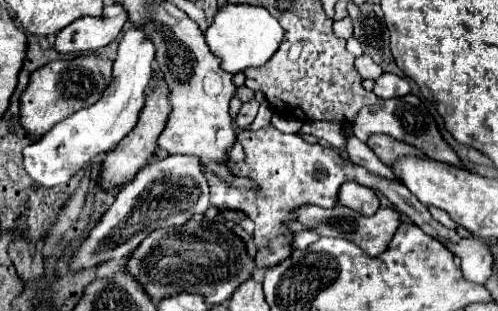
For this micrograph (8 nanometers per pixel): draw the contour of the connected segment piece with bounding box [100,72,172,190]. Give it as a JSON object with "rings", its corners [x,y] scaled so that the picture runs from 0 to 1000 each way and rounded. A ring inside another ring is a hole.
{"rings":[[[321,232],[309,238],[309,289],[297,302],[293,315],[293,334],[281,360],[281,386],[273,399],[273,412],[265,412],[265,424],[257,424],[257,437],[225,482],[213,495],[209,521],[205,521],[205,566],[201,566],[201,592],[217,611],[233,605],[233,598],[249,598],[253,585],[261,585],[273,553],[281,540],[289,540],[301,514],[301,502],[313,489],[313,450],[321,437],[321,424],[329,418],[329,399],[333,399],[333,379],[341,367],[341,334],[337,334],[337,289],[329,283],[329,257],[321,257]]]}

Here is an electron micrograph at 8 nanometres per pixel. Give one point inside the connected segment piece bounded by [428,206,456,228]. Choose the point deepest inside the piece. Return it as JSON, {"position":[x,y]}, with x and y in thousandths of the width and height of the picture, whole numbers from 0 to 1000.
{"position":[882,691]}

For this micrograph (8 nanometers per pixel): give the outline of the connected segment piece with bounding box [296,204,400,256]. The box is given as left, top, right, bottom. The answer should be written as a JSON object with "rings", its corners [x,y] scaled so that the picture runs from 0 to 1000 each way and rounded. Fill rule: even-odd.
{"rings":[[[614,656],[614,662],[602,662],[594,675],[594,707],[614,733],[614,740],[627,740],[635,746],[639,759],[683,759],[711,778],[719,797],[727,797],[731,817],[739,823],[763,823],[763,810],[775,804],[779,778],[787,772],[799,720],[803,720],[803,688],[791,675],[791,669],[763,669],[755,688],[747,695],[727,695],[695,662],[671,662],[671,669],[643,669],[643,662],[627,662],[627,656]]]}

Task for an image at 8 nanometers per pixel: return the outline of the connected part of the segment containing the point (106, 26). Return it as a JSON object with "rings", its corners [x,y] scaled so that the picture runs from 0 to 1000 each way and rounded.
{"rings":[[[217,13],[205,51],[161,58],[112,109],[108,161],[120,174],[197,167],[233,129],[257,51],[241,13]]]}

